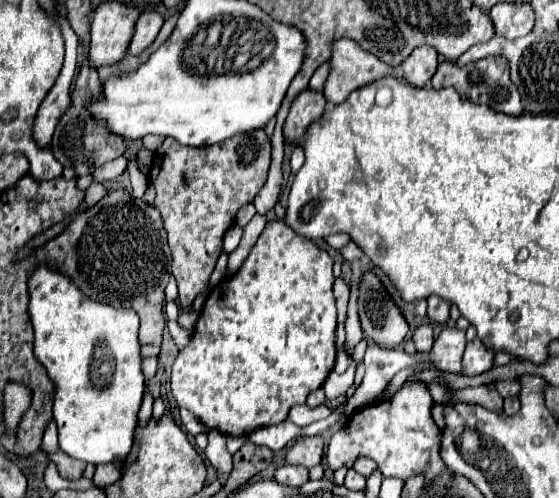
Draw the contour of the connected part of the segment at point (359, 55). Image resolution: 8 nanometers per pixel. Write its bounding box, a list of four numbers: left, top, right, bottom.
[323,39,393,103]

